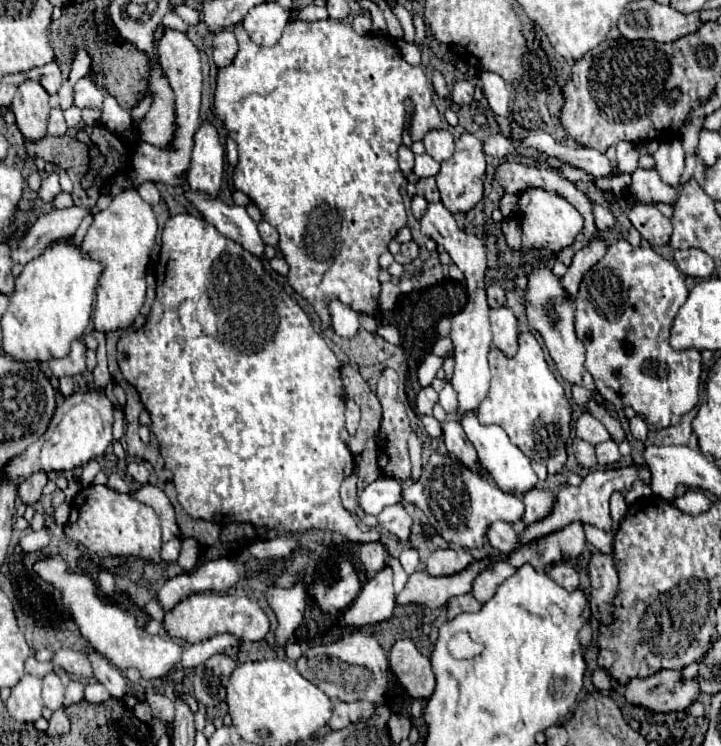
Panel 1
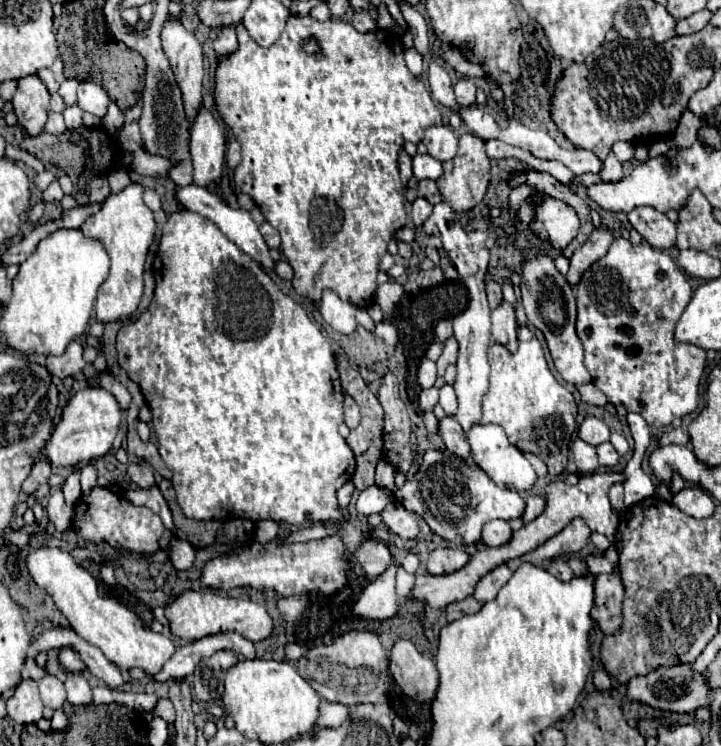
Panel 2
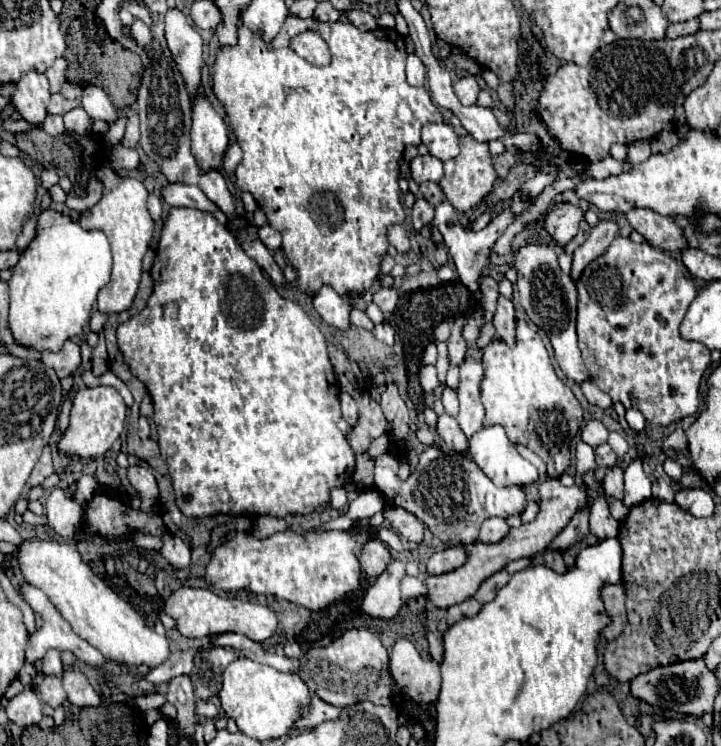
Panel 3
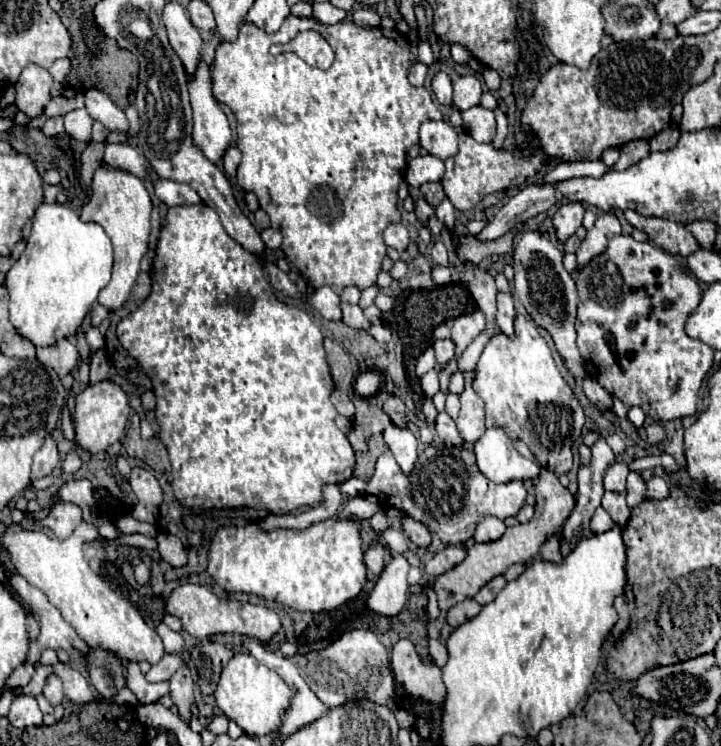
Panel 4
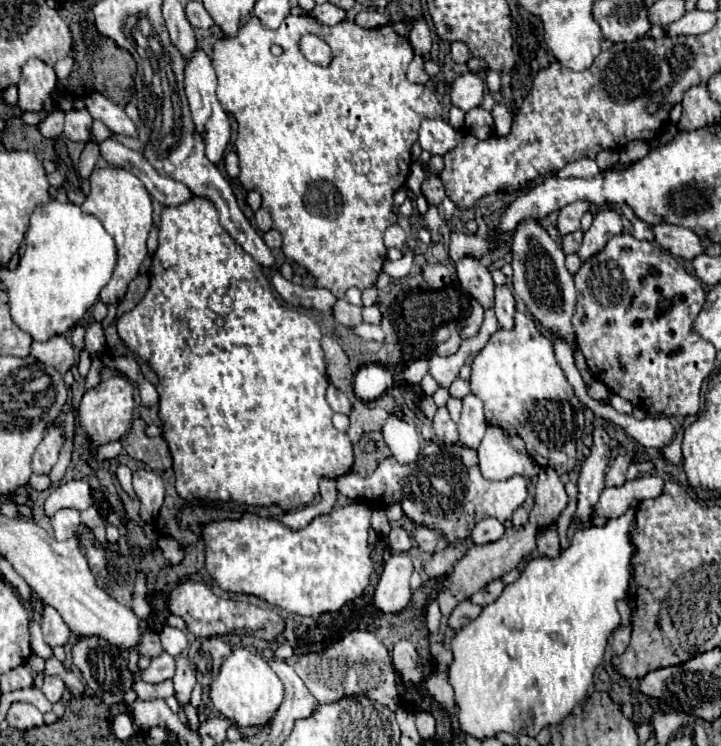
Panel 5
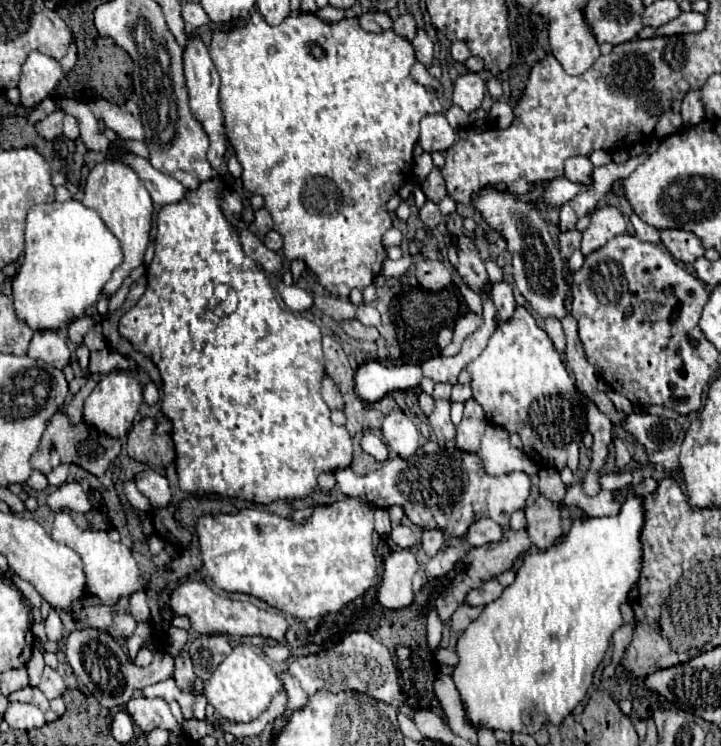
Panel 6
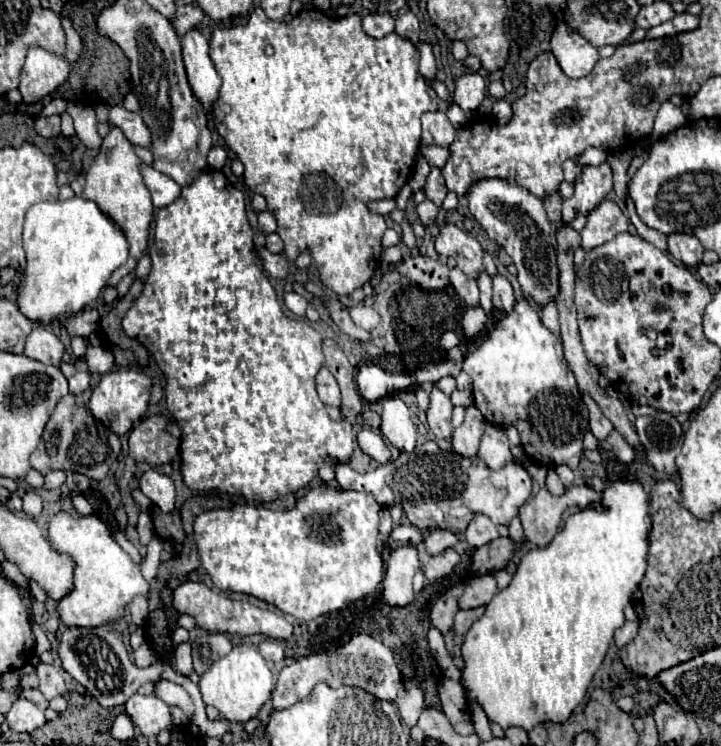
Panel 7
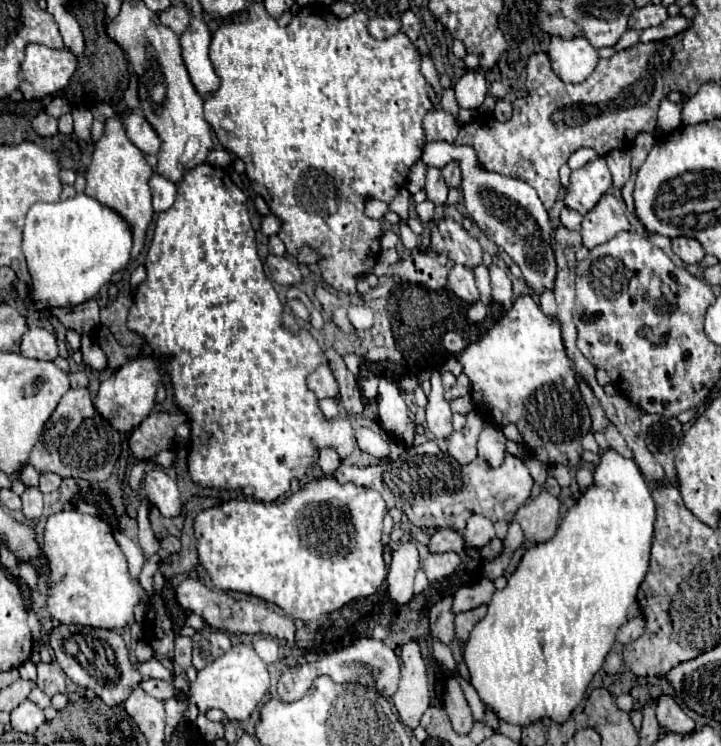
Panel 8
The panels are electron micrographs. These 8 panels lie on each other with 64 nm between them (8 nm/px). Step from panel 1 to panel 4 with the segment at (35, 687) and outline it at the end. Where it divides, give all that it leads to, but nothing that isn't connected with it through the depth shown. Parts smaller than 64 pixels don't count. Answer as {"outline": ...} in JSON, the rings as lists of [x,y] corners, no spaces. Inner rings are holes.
{"outline":[[[22,694],[22,696],[14,698],[10,712],[8,712],[8,720],[12,726],[24,730],[30,726],[40,726],[42,724],[42,712],[40,712],[40,708],[32,696]]]}

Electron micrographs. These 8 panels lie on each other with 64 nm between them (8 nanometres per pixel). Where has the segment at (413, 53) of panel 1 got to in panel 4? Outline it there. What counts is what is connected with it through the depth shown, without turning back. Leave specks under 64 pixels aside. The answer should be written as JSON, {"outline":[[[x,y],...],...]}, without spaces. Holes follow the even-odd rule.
{"outline":[[[420,62],[410,66],[410,82],[416,84],[416,86],[422,86],[424,78],[426,78],[426,72],[428,72],[428,68],[424,64],[420,64]]]}

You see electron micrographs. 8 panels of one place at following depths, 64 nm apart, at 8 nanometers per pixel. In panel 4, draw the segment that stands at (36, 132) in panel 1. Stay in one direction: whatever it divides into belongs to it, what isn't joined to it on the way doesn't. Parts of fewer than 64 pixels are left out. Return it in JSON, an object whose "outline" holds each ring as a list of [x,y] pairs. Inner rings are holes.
{"outline":[[[28,64],[20,80],[14,84],[16,88],[16,106],[18,110],[26,112],[30,118],[36,118],[42,114],[44,106],[50,100],[50,88],[52,88],[52,76],[46,68],[38,64]]]}

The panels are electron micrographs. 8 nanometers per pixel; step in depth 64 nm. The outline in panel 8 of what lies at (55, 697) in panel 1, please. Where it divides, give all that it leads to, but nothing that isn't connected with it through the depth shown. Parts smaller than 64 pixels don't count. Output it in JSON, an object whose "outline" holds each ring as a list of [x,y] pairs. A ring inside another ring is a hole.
{"outline":[[[52,662],[52,664],[40,664],[38,666],[38,688],[42,688],[48,696],[54,696],[58,692],[66,694],[66,674],[62,668]]]}

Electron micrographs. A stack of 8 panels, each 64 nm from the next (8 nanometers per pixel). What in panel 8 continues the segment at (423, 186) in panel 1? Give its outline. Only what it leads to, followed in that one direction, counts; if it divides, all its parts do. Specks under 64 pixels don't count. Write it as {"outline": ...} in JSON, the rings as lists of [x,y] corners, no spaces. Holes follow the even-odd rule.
{"outline":[[[428,168],[426,170],[426,184],[424,190],[428,194],[428,200],[432,200],[434,204],[444,204],[448,198],[448,186],[440,174],[438,168]]]}

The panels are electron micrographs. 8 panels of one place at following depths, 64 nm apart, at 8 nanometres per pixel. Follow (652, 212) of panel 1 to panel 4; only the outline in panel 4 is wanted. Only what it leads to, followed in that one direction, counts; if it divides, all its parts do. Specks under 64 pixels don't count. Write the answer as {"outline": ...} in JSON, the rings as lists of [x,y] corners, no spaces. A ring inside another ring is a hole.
{"outline":[[[626,210],[624,216],[634,228],[644,230],[654,244],[658,244],[660,248],[664,248],[670,254],[680,254],[686,258],[700,248],[694,234],[688,232],[682,224],[676,224],[676,222],[664,220],[664,218],[644,218],[644,216],[636,214],[634,210]]]}

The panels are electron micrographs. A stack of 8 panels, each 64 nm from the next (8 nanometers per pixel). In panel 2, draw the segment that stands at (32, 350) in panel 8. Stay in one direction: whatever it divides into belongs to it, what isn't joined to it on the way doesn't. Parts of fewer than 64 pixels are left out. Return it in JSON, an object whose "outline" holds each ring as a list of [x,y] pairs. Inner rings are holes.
{"outline":[[[70,342],[66,352],[62,356],[46,356],[46,368],[58,376],[60,380],[66,376],[74,376],[82,372],[84,368],[84,358],[82,358],[82,344],[80,342]]]}

